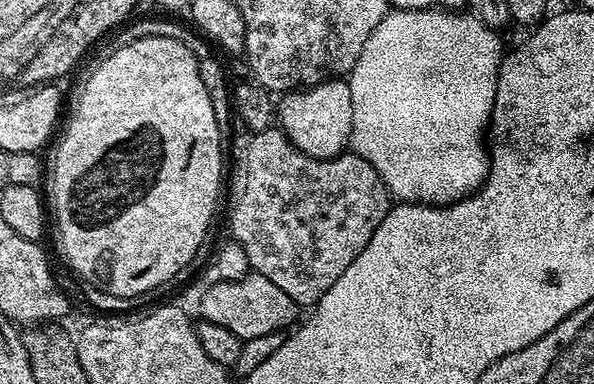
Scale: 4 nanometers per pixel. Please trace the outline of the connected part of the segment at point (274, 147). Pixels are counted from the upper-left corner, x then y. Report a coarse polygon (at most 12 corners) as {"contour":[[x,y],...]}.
{"contour":[[252,133],[231,240],[315,306],[390,208],[357,153]]}

